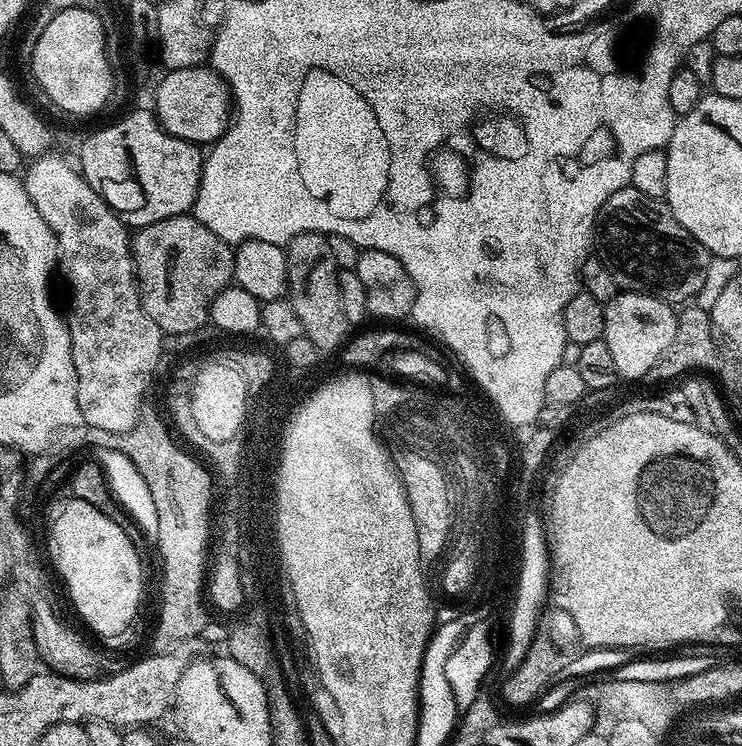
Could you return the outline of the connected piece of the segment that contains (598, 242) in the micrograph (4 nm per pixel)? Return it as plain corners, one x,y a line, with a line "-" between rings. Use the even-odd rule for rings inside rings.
631,186
610,194
610,198
606,198
606,202
600,207
594,229
594,252
604,263
606,270
614,274
617,289
641,292
673,306
683,305
699,294
703,283
706,282
707,268
713,258
706,246
702,246
702,242
694,239
682,226
682,222
674,218
667,199
649,198
642,194
642,190

